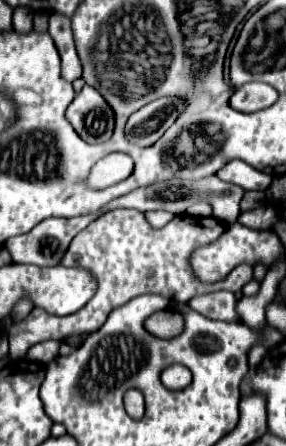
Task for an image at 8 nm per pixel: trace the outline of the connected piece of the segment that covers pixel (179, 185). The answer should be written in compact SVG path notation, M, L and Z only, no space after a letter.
M208 176L202 180L170 180L170 182L158 182L146 188L138 188L124 198L118 198L116 202L110 202L102 210L114 210L114 208L136 208L136 210L166 210L172 214L184 214L194 202L208 202L212 206L212 216L222 222L236 222L240 216L240 200L244 196L244 188L228 184L218 180L216 176Z

